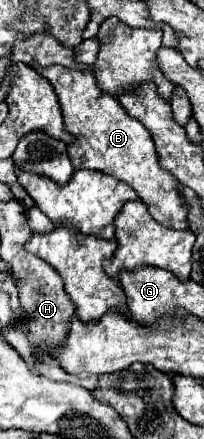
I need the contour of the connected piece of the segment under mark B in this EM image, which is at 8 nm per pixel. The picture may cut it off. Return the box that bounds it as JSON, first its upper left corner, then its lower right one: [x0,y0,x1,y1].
[31,64,187,230]

